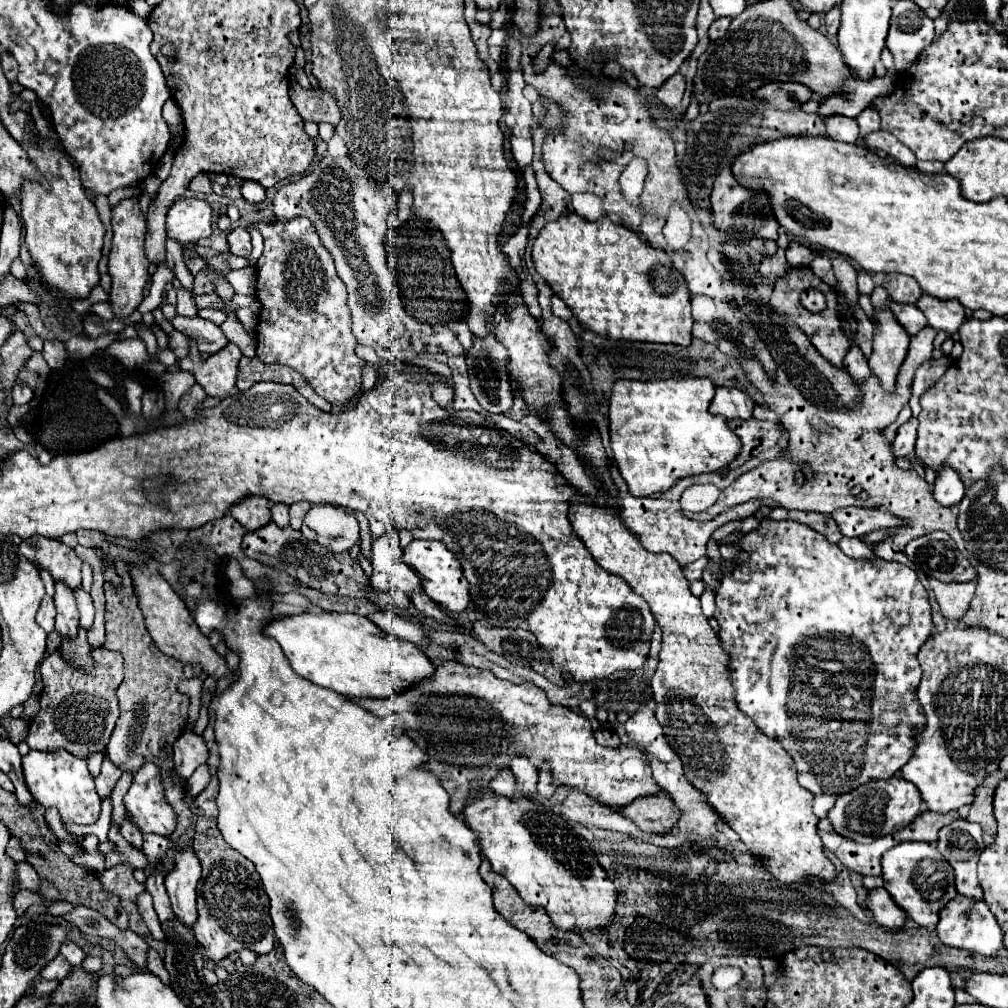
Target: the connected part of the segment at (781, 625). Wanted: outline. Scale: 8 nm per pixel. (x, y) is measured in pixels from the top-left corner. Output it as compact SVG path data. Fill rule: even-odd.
M762 518L758 528L748 532L748 534L738 534L736 536L736 544L750 554L750 558L736 566L732 572L726 572L720 580L720 586L716 590L716 614L714 618L720 624L720 644L724 648L724 652L730 656L730 680L732 686L736 690L736 702L738 708L750 716L754 720L754 724L772 740L778 740L780 744L788 746L788 702L808 702L808 642L820 642L820 674L824 674L824 678L828 678L828 686L832 686L832 690L836 690L836 686L840 686L840 690L844 690L844 686L848 686L848 690L856 690L856 686L864 686L864 690L868 690L868 694L872 694L872 722L876 722L876 730L872 734L872 738L868 738L868 742L864 742L864 750L860 750L860 762L844 762L844 766L840 766L840 770L832 770L832 766L828 766L828 770L816 770L816 766L812 766L812 770L804 770L804 774L798 774L798 782L800 786L804 786L806 790L810 790L812 794L844 794L848 790L854 790L870 780L882 780L882 778L892 778L912 756L914 750L914 740L910 736L910 724L902 722L900 726L886 726L880 718L882 716L890 716L894 714L902 704L904 706L912 706L918 704L916 700L916 688L920 684L920 664L916 660L916 654L920 650L920 646L932 636L934 632L934 624L932 624L932 610L928 604L928 592L924 590L924 586L920 584L916 572L904 564L898 562L886 562L886 560L878 560L878 562L860 562L854 560L850 556L846 556L838 544L832 544L826 540L824 534L816 532L814 528L810 528L808 524L800 524L794 520L772 520L772 518ZM836 676L848 676L848 684L838 684L834 678Z

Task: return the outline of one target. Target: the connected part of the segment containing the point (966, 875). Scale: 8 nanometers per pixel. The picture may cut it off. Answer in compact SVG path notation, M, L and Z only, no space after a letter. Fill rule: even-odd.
M956 818L938 832L936 848L956 872L958 894L980 900L982 888L976 876L976 866L982 850L986 848L982 840L982 828L976 826L976 822Z

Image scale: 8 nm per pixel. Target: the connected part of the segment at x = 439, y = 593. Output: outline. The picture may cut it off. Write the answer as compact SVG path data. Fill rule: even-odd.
M412 540L404 548L402 560L412 570L416 570L416 574L420 574L424 592L438 606L442 606L442 608L446 608L450 612L462 612L468 606L468 602L470 602L470 596L468 596L468 580L462 574L460 562L456 562L454 554L442 542L434 542L434 540Z

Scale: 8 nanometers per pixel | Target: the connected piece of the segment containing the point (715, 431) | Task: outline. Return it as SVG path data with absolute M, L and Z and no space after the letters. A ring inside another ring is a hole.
M684 378L684 380L618 380L610 396L610 440L616 466L628 484L630 494L652 496L668 490L676 480L702 472L716 472L726 468L740 452L740 438L732 434L728 420L708 412L716 386L708 378Z

